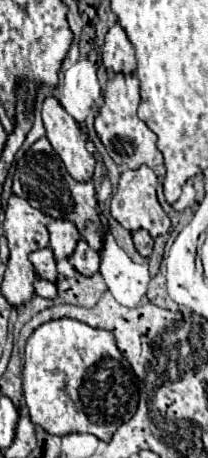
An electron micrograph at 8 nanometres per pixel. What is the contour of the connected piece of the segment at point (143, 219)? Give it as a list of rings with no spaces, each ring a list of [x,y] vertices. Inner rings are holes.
[[[141,165],[139,169],[127,169],[121,173],[121,181],[119,181],[119,189],[111,199],[111,215],[127,229],[127,231],[137,231],[137,229],[147,229],[153,237],[165,235],[171,227],[171,221],[167,217],[167,213],[163,211],[161,203],[157,201],[155,195],[155,187],[157,187],[157,175],[153,173],[153,169]]]

